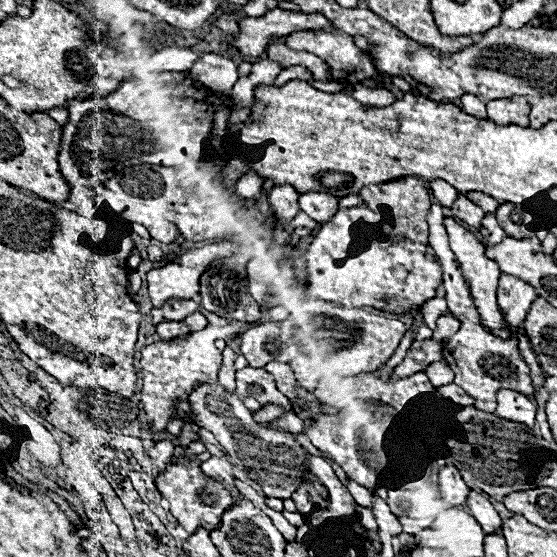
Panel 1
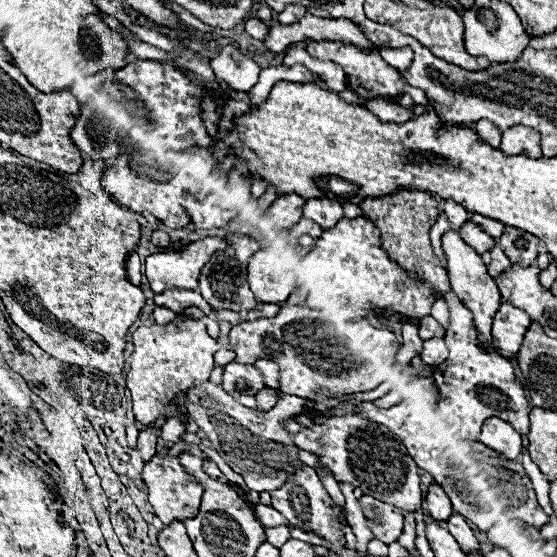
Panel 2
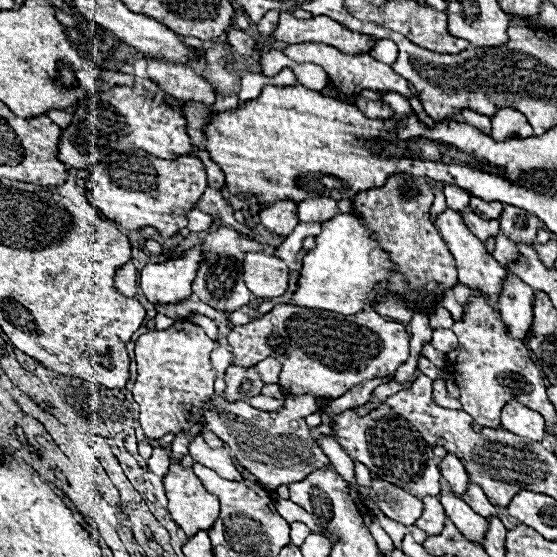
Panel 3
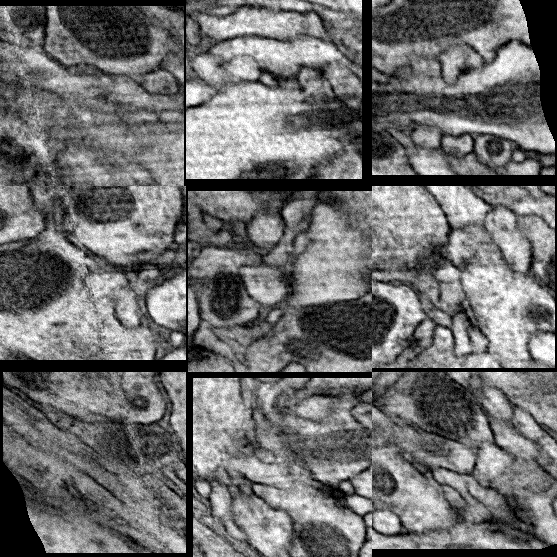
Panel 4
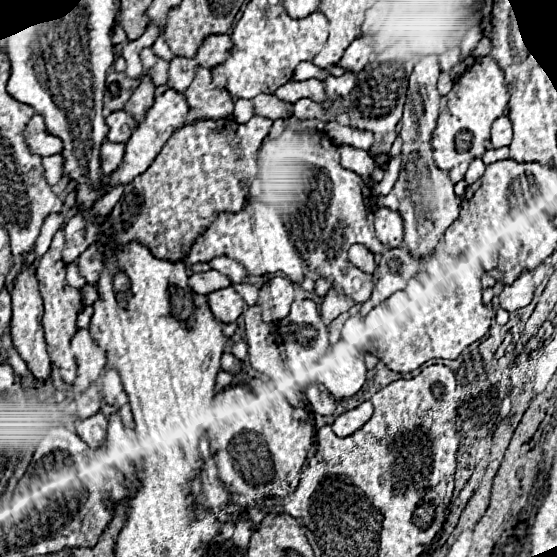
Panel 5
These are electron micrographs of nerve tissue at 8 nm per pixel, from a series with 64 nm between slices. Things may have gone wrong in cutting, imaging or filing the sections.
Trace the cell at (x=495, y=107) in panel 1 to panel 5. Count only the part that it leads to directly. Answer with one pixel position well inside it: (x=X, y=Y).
(x=43, y=142)

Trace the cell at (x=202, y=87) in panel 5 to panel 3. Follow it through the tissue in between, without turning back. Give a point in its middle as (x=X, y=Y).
(x=463, y=294)

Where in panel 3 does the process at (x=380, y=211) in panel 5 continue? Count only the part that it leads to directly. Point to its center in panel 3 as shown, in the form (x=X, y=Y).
(x=267, y=404)

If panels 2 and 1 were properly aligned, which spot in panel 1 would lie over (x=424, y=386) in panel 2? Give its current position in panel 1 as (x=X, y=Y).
(x=436, y=366)

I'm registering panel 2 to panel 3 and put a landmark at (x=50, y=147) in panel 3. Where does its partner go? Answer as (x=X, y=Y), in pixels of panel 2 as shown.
(x=69, y=128)

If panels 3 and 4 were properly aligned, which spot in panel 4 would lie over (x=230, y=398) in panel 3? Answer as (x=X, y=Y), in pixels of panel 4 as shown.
(x=271, y=413)

